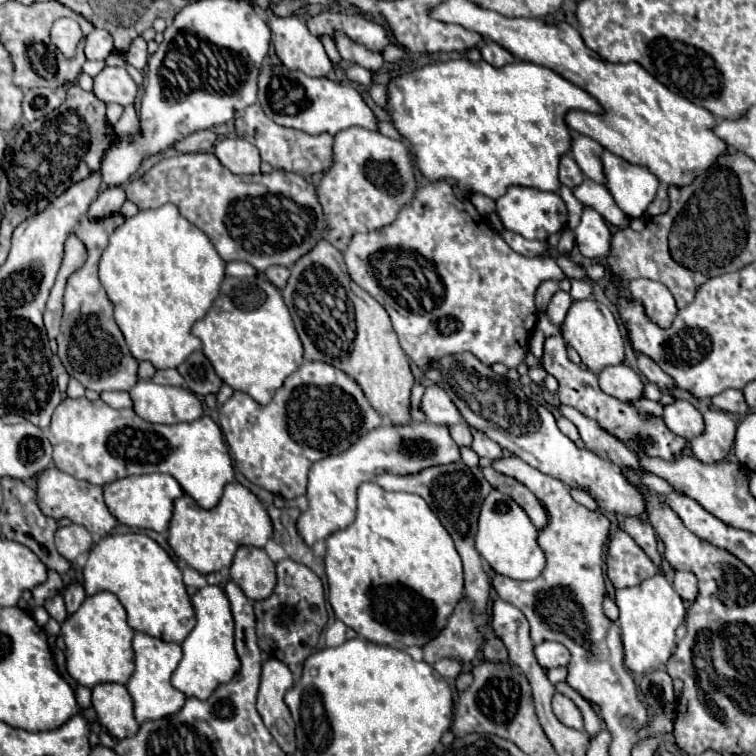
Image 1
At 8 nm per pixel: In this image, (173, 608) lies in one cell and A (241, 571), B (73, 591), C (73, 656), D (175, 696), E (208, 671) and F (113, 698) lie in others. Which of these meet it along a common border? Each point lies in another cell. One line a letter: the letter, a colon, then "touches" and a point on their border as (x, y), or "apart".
A: apart
B: touches (83, 587)
C: touches (119, 602)
D: touches (157, 637)
E: touches (195, 620)
F: apart

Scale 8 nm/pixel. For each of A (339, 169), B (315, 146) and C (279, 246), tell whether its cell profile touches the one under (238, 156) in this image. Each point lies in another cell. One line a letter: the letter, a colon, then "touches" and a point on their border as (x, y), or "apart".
A: apart
B: touches (251, 144)
C: touches (229, 170)

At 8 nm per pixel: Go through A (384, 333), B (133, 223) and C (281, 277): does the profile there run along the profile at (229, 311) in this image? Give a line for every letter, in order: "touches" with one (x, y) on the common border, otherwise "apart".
A: touches (293, 324)
B: touches (204, 316)
C: touches (272, 283)

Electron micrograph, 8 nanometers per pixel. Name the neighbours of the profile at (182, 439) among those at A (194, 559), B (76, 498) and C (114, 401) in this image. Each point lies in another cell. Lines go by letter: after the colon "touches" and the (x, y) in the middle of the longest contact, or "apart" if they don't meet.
A: touches (215, 505)
B: touches (75, 476)
C: touches (112, 406)

